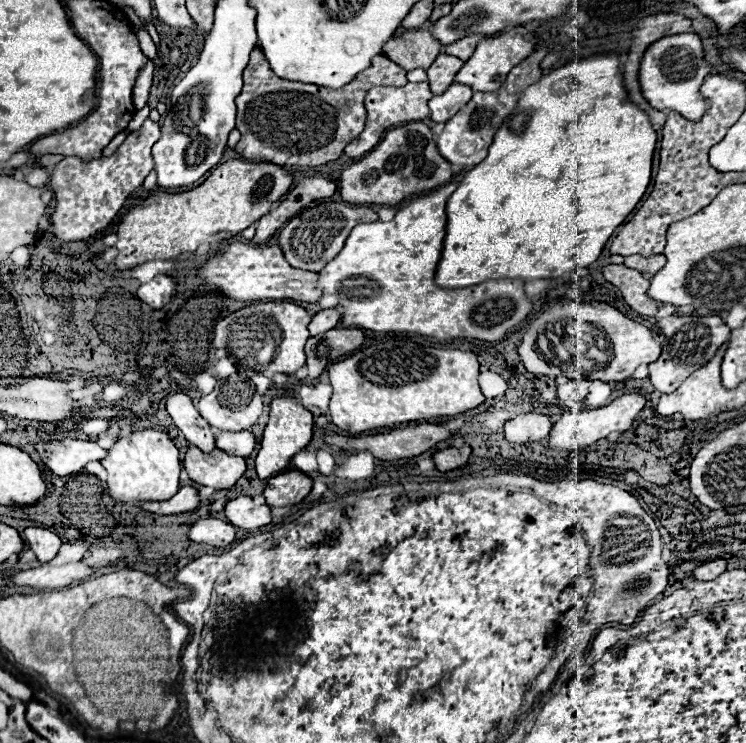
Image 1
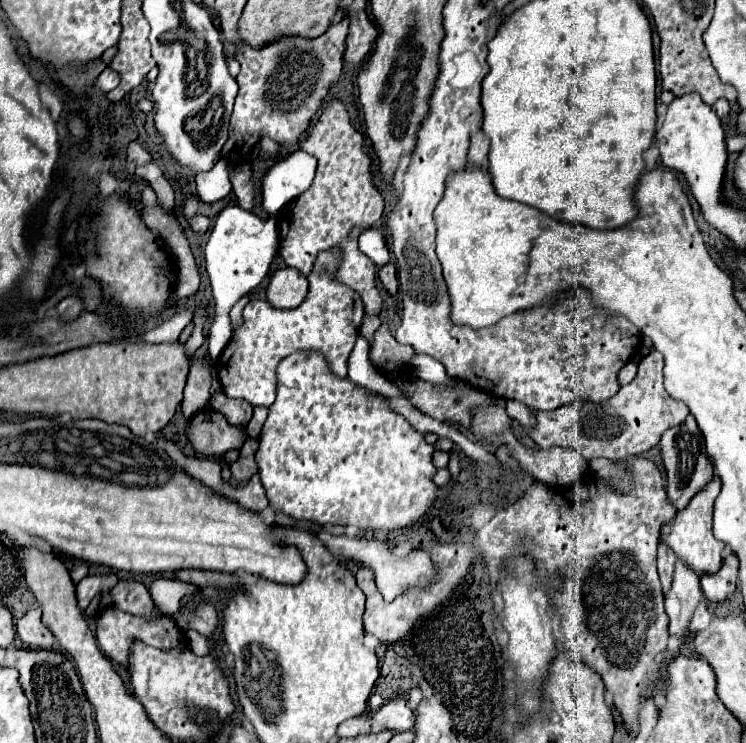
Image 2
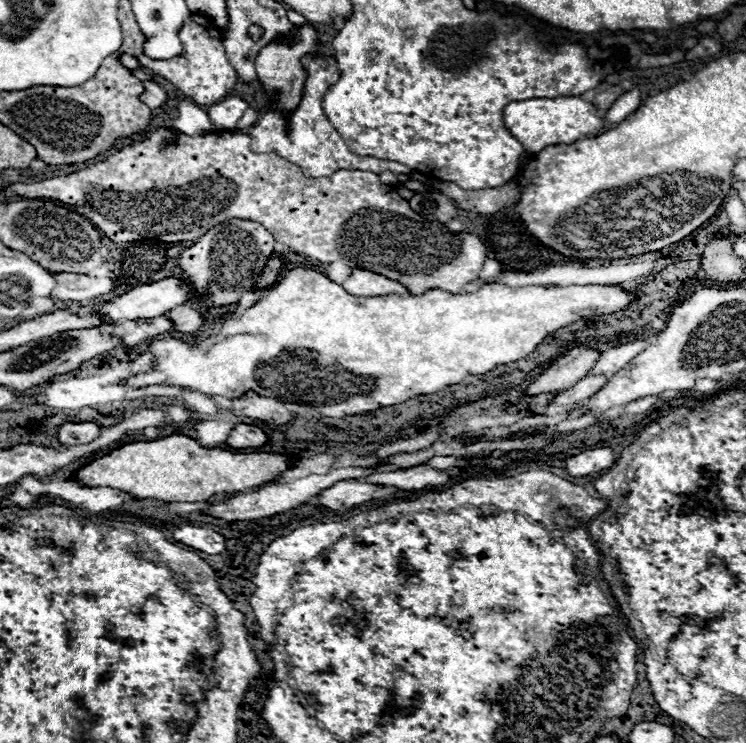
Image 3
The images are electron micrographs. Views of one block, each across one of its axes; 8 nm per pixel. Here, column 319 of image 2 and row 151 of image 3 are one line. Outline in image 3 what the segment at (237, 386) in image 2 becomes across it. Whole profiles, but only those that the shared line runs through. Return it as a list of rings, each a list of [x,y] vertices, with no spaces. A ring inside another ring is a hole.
[[[328,72],[306,78],[302,102],[300,102],[298,110],[288,119],[288,129],[290,129],[288,134],[286,131],[287,120],[279,109],[276,108],[274,112],[264,112],[256,124],[248,130],[248,134],[252,136],[252,150],[274,152],[274,154],[286,158],[288,162],[300,166],[300,170],[310,178],[330,176],[338,170],[368,170],[374,174],[390,170],[394,174],[410,174],[412,170],[404,164],[396,164],[390,160],[376,160],[372,156],[358,156],[358,154],[348,150],[348,146],[344,144],[344,140],[336,132],[336,128],[328,122],[328,118],[322,110],[322,98],[330,86],[328,82],[330,82]]]

